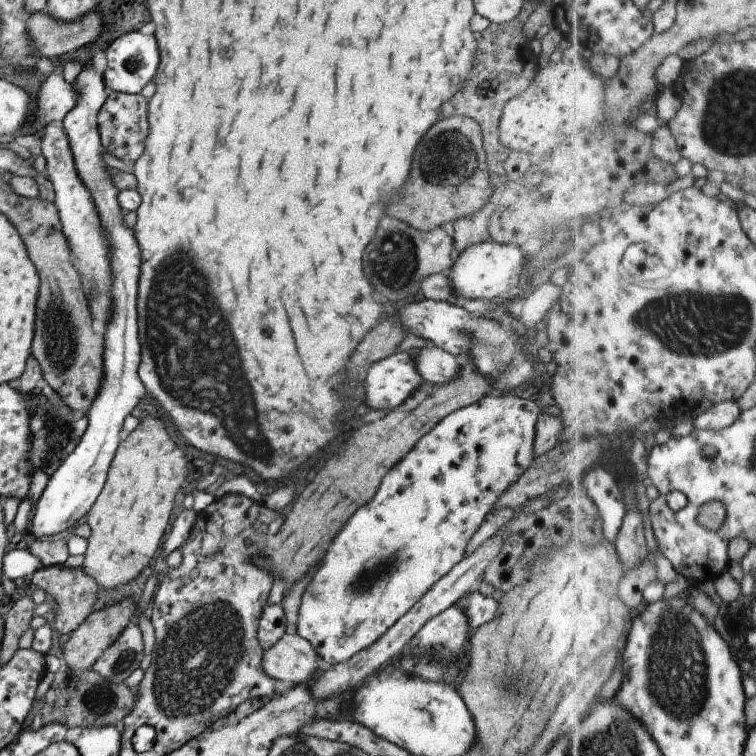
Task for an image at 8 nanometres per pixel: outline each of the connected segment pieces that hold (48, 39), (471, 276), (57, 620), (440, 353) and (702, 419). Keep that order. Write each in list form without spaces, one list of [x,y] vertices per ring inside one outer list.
[[[96,8],[72,23],[62,23],[48,13],[35,12],[27,19],[27,29],[39,56],[63,56],[94,42],[101,35],[103,16]]]
[[[486,240],[467,246],[449,269],[450,286],[453,296],[459,299],[508,300],[508,294],[518,290],[526,254],[516,244],[504,245],[493,240]]]
[[[58,565],[52,568],[43,568],[32,575],[28,580],[31,588],[44,590],[48,600],[53,604],[54,625],[52,628],[58,630],[58,634],[70,634],[90,614],[98,600],[99,584],[92,577],[89,577],[83,567],[69,568]]]
[[[426,346],[417,349],[415,367],[420,372],[420,378],[430,384],[444,384],[458,372],[458,358],[439,346]]]
[[[724,401],[696,417],[694,425],[696,429],[721,431],[736,424],[743,413],[744,410],[737,401]]]

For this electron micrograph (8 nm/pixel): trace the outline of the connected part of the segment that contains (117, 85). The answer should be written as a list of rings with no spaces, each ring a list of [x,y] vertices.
[[[132,31],[116,40],[113,40],[106,53],[106,70],[103,72],[103,79],[107,88],[112,91],[120,91],[126,94],[137,95],[142,92],[142,88],[152,82],[158,64],[160,64],[160,52],[156,38],[152,34],[140,34],[140,31]]]

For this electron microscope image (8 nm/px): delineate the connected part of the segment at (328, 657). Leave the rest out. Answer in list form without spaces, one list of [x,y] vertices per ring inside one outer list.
[[[514,392],[503,393],[502,396],[486,395],[475,403],[445,416],[430,432],[422,436],[414,445],[414,448],[401,461],[398,461],[388,471],[372,500],[359,508],[335,536],[326,551],[325,557],[320,562],[316,574],[312,577],[302,595],[297,618],[297,633],[308,640],[315,648],[318,656],[334,665],[347,661],[357,652],[370,647],[393,624],[396,624],[399,618],[402,618],[418,603],[435,582],[446,576],[465,557],[465,550],[470,539],[480,528],[485,516],[492,512],[492,508],[497,504],[501,494],[504,494],[506,489],[513,485],[519,479],[519,476],[530,468],[532,460],[534,460],[537,418],[540,416],[542,409],[539,403],[529,398],[518,397]]]

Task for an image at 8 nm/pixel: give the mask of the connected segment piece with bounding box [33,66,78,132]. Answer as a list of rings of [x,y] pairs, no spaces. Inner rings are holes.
[[[58,67],[58,70],[55,74],[51,74],[41,85],[41,88],[38,92],[38,98],[36,100],[37,111],[35,123],[33,124],[33,130],[36,132],[44,130],[45,126],[49,122],[62,121],[65,117],[65,114],[68,114],[74,105],[76,104],[77,89],[72,83],[64,81],[62,77],[63,68]]]

